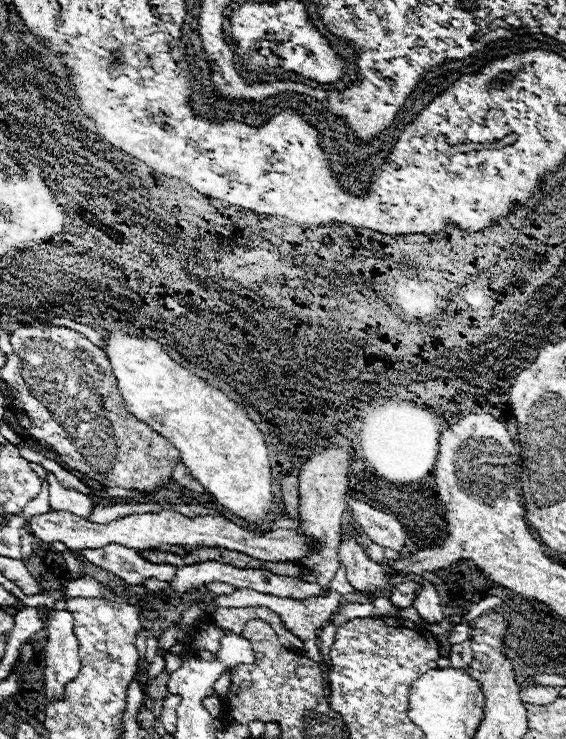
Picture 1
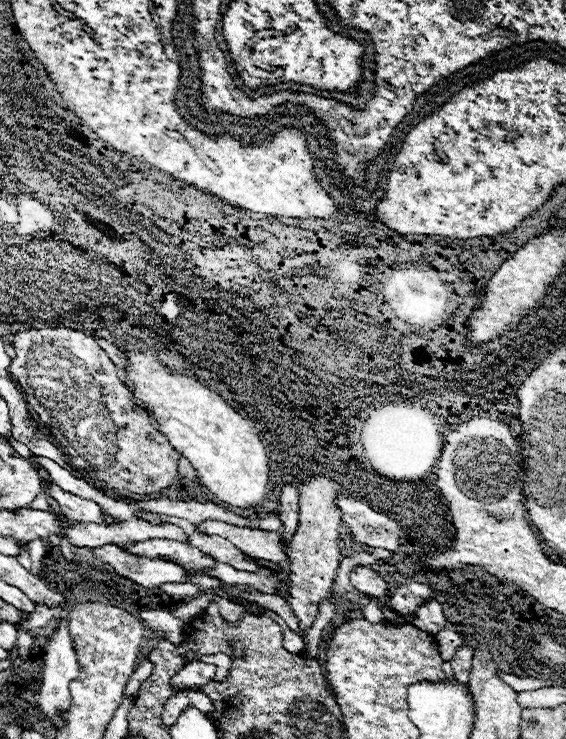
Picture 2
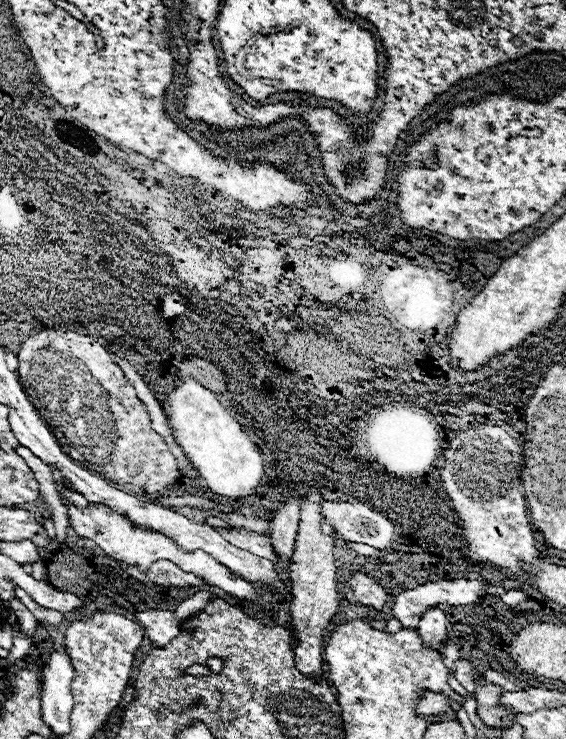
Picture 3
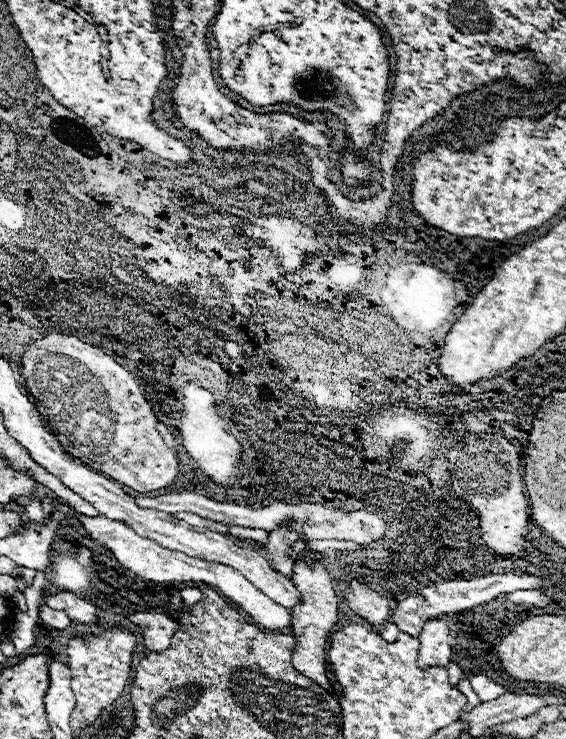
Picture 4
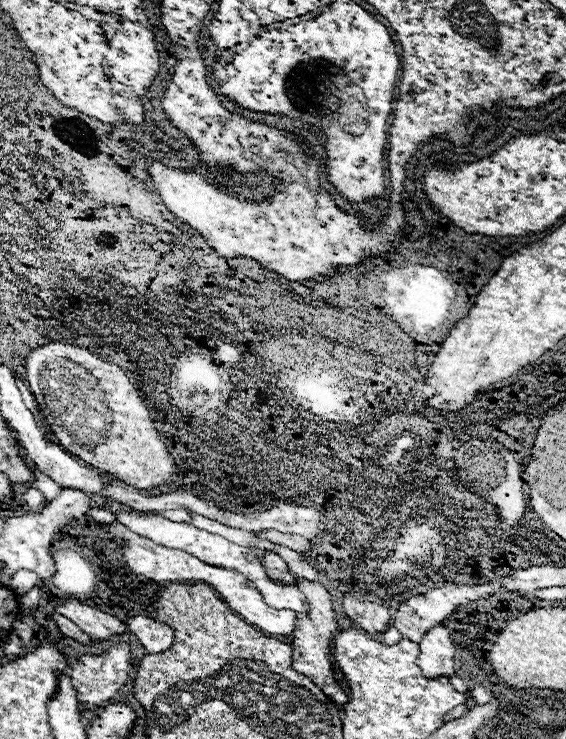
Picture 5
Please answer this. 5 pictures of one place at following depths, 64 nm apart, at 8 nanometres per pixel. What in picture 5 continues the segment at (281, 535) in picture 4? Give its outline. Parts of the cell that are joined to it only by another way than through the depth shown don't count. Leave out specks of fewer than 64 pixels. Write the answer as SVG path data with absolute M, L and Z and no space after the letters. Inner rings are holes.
M272 550L266 552L264 556L264 562L266 562L266 572L270 574L270 578L278 578L278 582L290 582L290 584L296 584L294 580L294 574L290 572L288 564Z

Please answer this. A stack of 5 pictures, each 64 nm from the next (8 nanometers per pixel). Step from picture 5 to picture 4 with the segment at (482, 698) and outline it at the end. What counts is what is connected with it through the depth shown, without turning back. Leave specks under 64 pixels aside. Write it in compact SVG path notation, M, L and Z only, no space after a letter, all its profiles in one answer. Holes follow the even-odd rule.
M486 674L473 676L470 683L482 702L491 701L504 693L505 687L503 685L496 684L496 682L488 678Z

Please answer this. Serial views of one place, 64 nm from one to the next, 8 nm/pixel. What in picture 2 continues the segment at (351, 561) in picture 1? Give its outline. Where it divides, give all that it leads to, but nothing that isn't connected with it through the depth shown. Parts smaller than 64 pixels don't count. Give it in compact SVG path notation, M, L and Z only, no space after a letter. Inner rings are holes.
M358 566L350 574L350 584L360 590L362 594L374 596L374 598L384 598L386 596L386 582L370 568L370 566Z

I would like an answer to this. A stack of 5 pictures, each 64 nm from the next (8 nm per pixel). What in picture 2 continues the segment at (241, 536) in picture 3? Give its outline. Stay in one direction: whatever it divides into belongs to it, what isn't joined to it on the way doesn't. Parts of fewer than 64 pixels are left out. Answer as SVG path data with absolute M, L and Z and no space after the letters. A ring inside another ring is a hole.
M206 520L198 524L206 534L216 534L230 544L234 544L238 550L244 554L250 554L254 558L270 560L276 564L286 562L288 550L282 544L282 534L276 532L264 532L264 530L252 530L252 528L242 528L242 526L232 526L220 520Z

